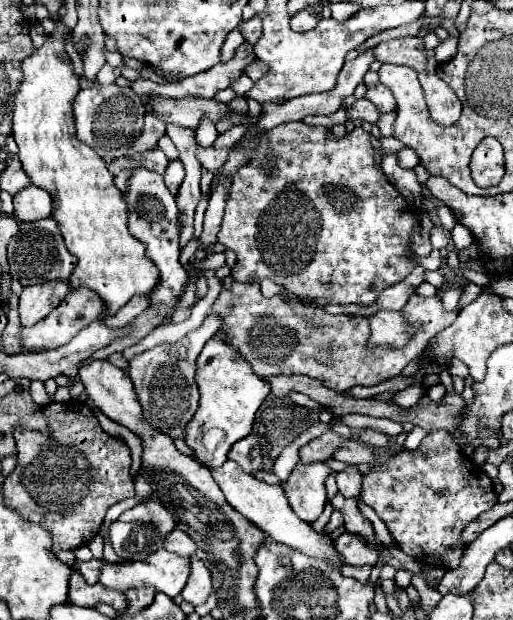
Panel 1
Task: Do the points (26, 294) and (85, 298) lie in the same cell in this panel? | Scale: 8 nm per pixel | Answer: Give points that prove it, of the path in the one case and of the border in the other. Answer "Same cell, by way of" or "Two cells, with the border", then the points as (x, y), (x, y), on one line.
Two cells, with the border (22, 328), (33, 327), (33, 325), (45, 319), (65, 299), (70, 288)

